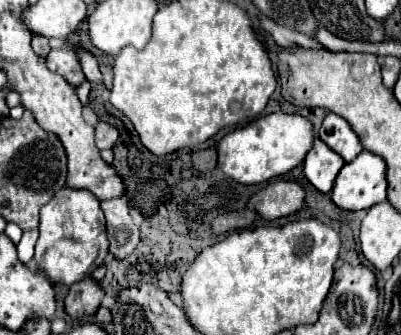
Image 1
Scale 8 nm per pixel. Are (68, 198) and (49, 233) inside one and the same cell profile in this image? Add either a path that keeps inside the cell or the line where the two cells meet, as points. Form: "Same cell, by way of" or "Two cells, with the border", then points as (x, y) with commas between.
Same cell, by way of (55, 213)

